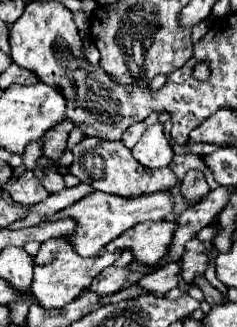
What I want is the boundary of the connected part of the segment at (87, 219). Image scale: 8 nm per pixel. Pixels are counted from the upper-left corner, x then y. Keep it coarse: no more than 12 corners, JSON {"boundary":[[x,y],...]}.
{"boundary":[[94,190],[50,216],[78,222],[80,256],[100,252],[130,226],[162,220],[174,194],[120,198]]}

